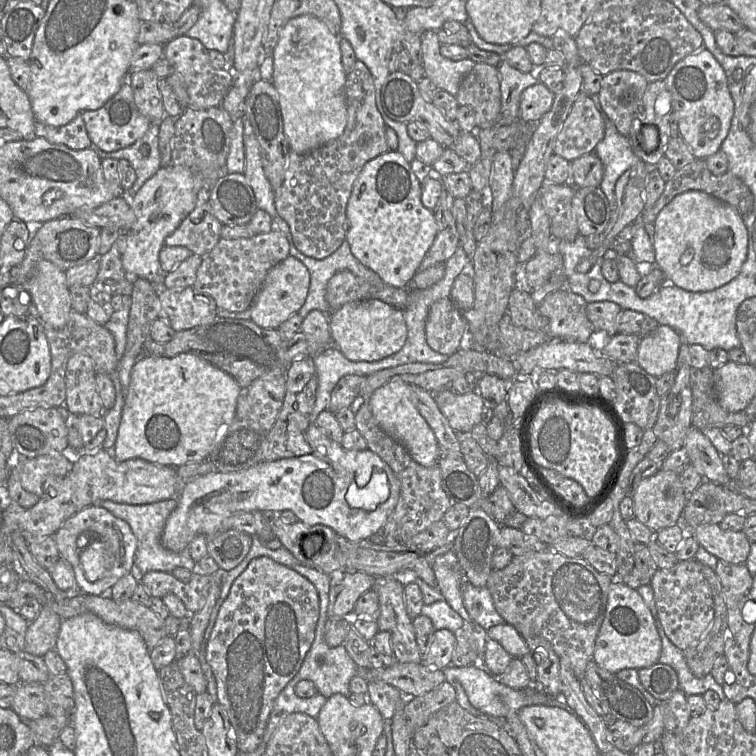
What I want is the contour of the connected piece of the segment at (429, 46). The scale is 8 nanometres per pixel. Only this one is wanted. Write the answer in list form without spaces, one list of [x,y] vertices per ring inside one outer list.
[[[428,30],[421,35],[425,75],[438,87],[456,96],[462,79],[476,62],[466,58],[454,61],[442,56],[437,32]]]

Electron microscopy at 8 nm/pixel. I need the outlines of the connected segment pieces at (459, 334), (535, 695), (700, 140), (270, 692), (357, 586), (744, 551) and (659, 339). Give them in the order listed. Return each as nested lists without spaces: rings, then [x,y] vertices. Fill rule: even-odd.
[[[451,298],[435,301],[426,319],[426,341],[434,351],[450,356],[460,347],[460,341],[468,330],[464,313]]]
[[[449,665],[443,670],[446,681],[458,681],[463,687],[471,705],[480,712],[493,717],[506,717],[509,712],[519,713],[519,711],[527,706],[544,705],[548,707],[562,708],[574,715],[574,711],[565,703],[562,693],[558,696],[550,696],[539,688],[515,690],[498,682],[482,665],[482,667],[467,666],[455,667]]]
[[[702,48],[676,63],[664,82],[671,93],[680,136],[695,158],[706,159],[715,154],[728,135],[734,114],[734,101],[722,66],[710,51]]]
[[[268,556],[251,560],[233,582],[206,644],[205,660],[215,678],[216,703],[223,707],[234,729],[239,752],[251,753],[262,742],[274,701],[300,670],[315,639],[319,612],[319,595],[315,586],[291,567]]]
[[[333,572],[330,575],[328,617],[353,617],[358,598],[371,590],[375,582],[374,576],[364,572]]]
[[[702,524],[695,528],[686,528],[708,553],[718,560],[731,564],[745,564],[751,548],[751,542],[743,531],[725,531],[718,524]]]
[[[659,325],[640,337],[635,362],[656,378],[675,371],[681,345],[680,334],[669,326]]]

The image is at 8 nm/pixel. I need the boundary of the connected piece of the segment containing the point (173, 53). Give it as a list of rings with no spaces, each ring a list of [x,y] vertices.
[[[177,36],[164,45],[164,55],[183,80],[188,95],[189,108],[207,109],[221,107],[233,85],[233,72],[230,68],[215,69],[209,59],[208,50],[195,38]]]

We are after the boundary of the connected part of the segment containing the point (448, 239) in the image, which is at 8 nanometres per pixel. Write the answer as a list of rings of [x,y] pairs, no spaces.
[[[443,186],[433,210],[437,223],[437,234],[422,260],[418,272],[437,264],[444,264],[459,246],[460,238],[453,213],[454,199],[452,194]]]

